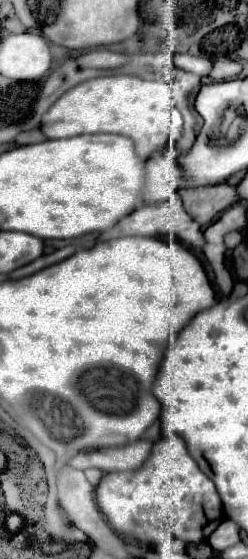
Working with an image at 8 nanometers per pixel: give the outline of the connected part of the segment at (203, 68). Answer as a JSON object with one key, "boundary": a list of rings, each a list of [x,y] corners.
{"boundary":[[[176,54],[174,62],[180,68],[184,68],[188,72],[194,72],[198,76],[206,76],[210,72],[210,66],[212,66],[212,62],[206,56],[190,56],[190,54]]]}

